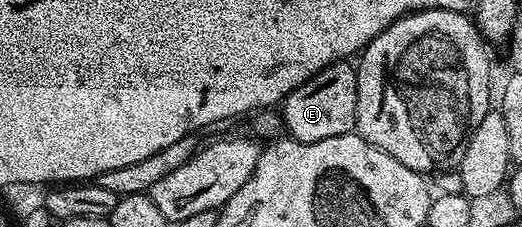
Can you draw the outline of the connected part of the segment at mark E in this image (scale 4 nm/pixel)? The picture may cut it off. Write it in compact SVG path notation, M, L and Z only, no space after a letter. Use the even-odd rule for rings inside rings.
M346 61L334 62L321 69L311 80L293 89L281 106L286 133L296 142L318 143L352 133L358 116L358 80L356 69Z

